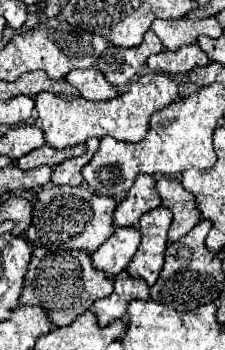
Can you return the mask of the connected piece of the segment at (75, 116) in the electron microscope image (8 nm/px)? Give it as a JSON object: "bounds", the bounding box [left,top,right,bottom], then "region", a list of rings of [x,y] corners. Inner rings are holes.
{"bounds":[35,73,179,149],"region":[[[151,73],[141,77],[137,83],[133,83],[127,93],[107,101],[89,101],[83,97],[45,91],[35,97],[35,109],[39,115],[41,127],[45,131],[47,143],[55,149],[65,149],[65,147],[85,143],[89,137],[107,137],[107,135],[119,141],[139,143],[149,131],[149,119],[153,117],[153,113],[171,105],[177,99],[179,99],[177,83],[163,73]]]}

